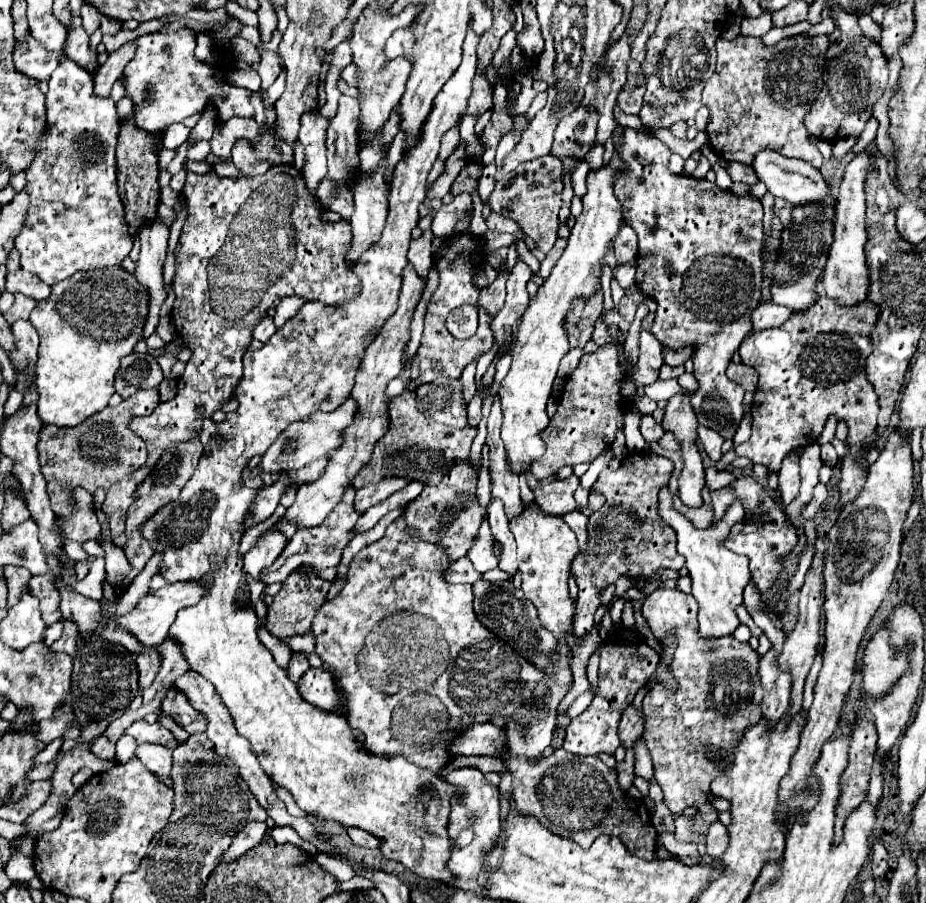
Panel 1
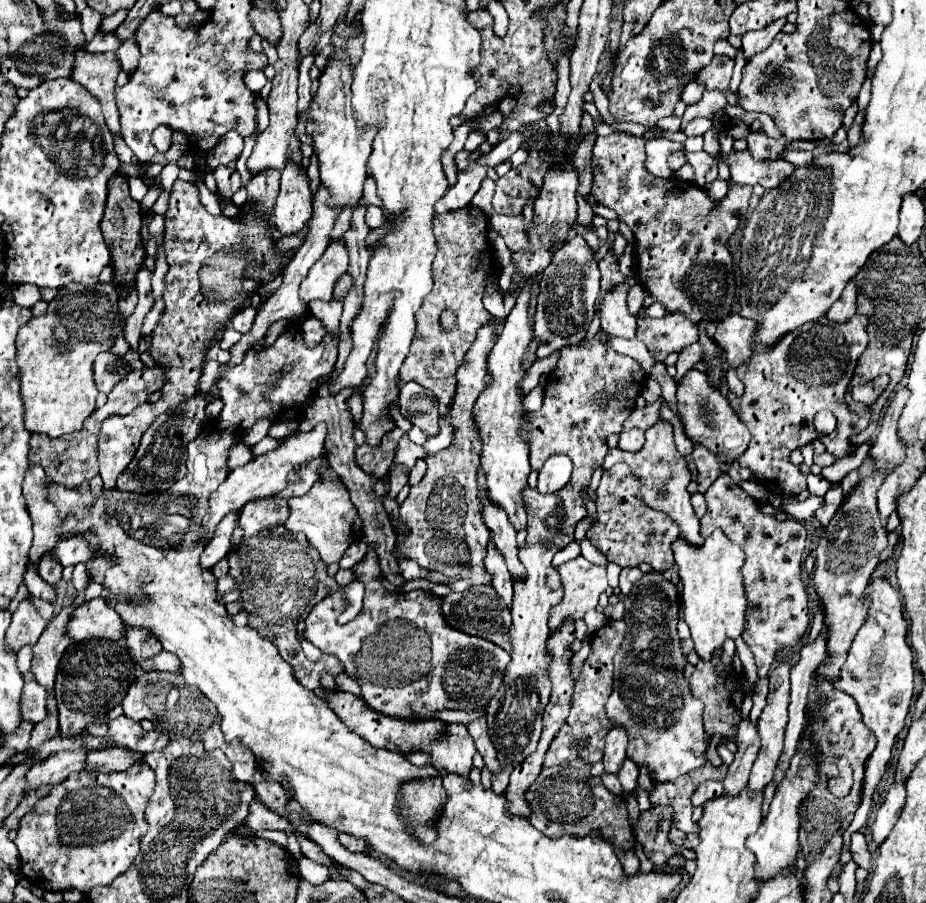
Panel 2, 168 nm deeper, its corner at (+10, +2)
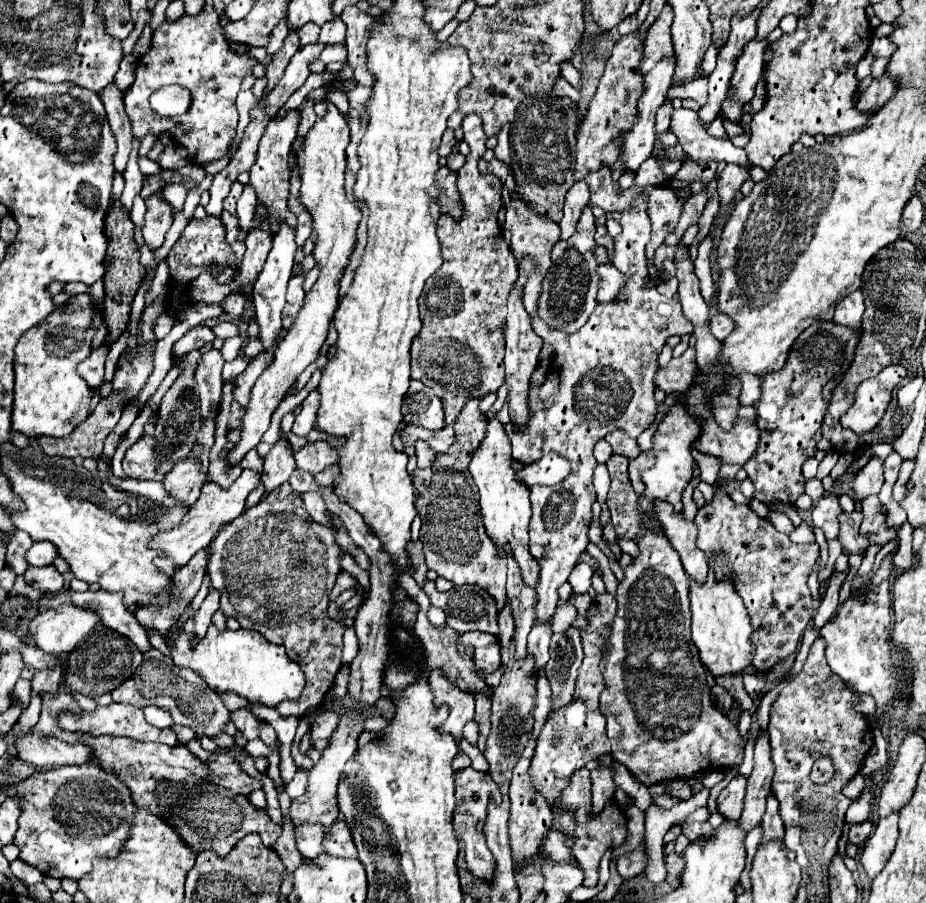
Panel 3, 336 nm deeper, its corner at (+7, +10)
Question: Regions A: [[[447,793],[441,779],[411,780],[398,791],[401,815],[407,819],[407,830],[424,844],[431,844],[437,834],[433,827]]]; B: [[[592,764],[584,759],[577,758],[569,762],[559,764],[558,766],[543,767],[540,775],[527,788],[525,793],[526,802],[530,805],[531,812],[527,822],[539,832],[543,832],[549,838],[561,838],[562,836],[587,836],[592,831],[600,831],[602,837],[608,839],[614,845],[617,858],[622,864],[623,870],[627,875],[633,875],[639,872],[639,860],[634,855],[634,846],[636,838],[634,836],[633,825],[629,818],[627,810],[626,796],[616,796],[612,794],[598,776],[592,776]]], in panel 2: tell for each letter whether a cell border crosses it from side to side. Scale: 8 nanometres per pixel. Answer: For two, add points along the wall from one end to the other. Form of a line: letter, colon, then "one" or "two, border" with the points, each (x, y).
A: one
B: one

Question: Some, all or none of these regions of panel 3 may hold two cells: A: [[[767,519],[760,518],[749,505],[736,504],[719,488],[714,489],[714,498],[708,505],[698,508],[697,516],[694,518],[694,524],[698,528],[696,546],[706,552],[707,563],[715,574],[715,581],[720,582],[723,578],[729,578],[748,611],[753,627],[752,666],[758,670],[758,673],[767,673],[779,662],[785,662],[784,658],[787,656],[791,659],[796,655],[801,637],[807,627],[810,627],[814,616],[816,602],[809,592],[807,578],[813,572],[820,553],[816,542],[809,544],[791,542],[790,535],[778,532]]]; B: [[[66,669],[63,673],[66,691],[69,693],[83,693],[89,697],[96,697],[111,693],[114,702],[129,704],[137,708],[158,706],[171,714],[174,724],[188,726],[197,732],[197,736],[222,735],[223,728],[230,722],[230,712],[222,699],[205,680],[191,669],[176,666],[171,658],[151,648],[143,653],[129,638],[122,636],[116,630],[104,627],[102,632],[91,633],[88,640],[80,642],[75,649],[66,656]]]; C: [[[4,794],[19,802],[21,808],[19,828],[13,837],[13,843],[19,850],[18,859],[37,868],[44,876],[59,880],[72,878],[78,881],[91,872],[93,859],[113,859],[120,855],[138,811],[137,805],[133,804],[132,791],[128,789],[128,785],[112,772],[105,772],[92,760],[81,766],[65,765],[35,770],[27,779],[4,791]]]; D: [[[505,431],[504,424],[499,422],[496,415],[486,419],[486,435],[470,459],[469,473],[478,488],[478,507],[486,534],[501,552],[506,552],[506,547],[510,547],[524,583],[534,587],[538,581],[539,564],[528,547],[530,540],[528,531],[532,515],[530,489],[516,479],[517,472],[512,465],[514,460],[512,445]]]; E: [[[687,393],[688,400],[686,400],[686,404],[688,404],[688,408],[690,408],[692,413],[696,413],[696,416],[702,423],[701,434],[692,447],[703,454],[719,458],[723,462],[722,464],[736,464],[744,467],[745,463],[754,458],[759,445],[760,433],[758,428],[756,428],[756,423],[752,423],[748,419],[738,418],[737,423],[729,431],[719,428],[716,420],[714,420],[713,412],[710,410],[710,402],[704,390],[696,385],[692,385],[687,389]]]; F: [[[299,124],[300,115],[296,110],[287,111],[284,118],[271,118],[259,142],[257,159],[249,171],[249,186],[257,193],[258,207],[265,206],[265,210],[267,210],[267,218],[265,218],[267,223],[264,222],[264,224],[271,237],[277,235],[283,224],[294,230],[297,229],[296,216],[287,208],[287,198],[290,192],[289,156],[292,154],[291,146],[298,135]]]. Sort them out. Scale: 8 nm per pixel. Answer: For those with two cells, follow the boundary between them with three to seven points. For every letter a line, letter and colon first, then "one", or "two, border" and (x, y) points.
A: one
B: two, border (144, 653), (140, 663), (131, 675), (111, 692)
C: one
D: one
E: one
F: one

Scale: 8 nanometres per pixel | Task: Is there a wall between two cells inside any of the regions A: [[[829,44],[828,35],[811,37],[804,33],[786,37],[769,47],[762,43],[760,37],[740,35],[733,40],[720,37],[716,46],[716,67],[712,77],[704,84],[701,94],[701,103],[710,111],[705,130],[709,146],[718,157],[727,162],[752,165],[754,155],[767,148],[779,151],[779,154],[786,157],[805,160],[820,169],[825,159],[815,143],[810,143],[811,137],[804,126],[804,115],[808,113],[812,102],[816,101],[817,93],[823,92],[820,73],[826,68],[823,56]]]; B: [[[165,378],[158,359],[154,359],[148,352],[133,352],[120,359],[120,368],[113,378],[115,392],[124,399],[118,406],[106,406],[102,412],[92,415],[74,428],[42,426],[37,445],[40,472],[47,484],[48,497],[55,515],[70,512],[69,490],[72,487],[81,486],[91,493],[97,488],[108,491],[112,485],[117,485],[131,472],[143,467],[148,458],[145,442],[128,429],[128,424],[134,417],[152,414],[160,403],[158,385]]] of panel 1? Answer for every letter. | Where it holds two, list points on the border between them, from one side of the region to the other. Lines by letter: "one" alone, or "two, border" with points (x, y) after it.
A: one
B: two, border (157, 387), (140, 389), (124, 399)

